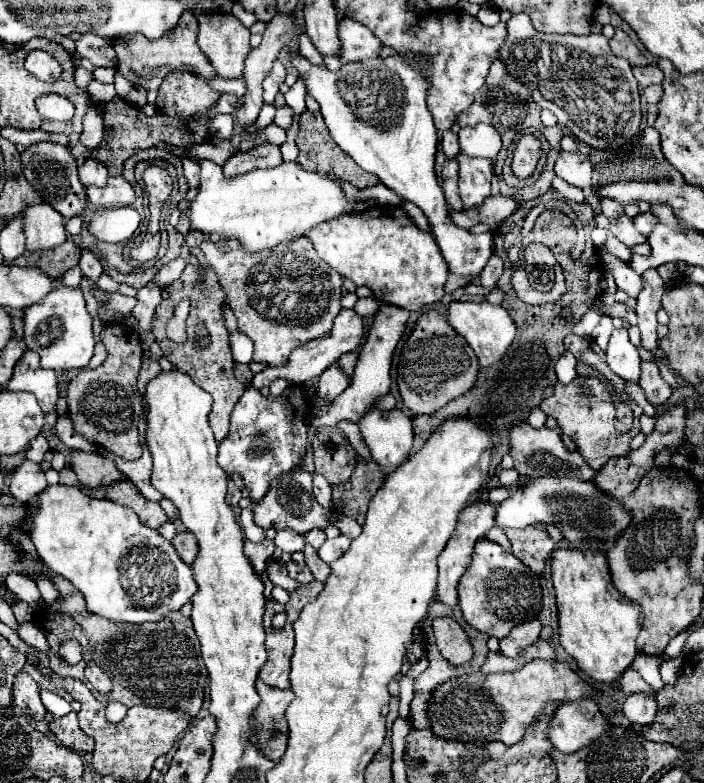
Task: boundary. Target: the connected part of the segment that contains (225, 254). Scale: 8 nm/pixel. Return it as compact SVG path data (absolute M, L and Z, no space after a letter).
M308 237L284 241L274 249L264 249L258 253L248 253L240 247L236 239L226 239L224 249L216 241L202 241L200 249L204 251L210 267L218 273L222 291L226 293L228 305L232 307L234 315L238 317L238 327L244 335L248 335L254 343L254 361L266 365L284 365L288 355L300 345L316 339L332 329L334 317L340 313L340 297L342 297L342 277L338 271L324 263Z

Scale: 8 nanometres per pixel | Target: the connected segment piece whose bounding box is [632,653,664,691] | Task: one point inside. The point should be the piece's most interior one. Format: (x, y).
(648, 666)

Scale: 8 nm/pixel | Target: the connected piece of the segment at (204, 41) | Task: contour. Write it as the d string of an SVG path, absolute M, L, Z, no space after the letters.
M198 15L200 31L198 31L198 45L204 55L210 59L214 71L222 79L236 79L242 75L244 59L250 53L250 31L234 17L234 15Z

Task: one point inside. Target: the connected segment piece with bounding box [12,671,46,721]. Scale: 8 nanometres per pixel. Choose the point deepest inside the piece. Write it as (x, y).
(26, 695)

